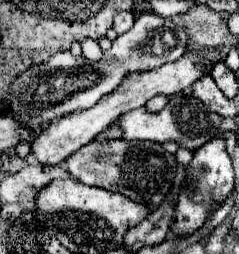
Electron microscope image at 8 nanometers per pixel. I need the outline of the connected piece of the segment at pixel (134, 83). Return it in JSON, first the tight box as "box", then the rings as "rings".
{"box":[32,52,222,164],"rings":[[[188,52],[180,60],[164,64],[164,66],[160,66],[160,68],[156,68],[152,72],[128,74],[128,78],[124,78],[124,82],[112,94],[106,94],[92,108],[80,110],[76,114],[66,114],[64,118],[58,118],[56,122],[44,126],[40,130],[40,134],[36,134],[36,138],[32,140],[32,154],[36,156],[36,160],[40,164],[60,164],[70,154],[74,154],[80,146],[92,142],[100,132],[104,132],[126,110],[134,110],[138,106],[144,106],[156,94],[172,96],[172,94],[178,94],[178,92],[190,88],[192,82],[196,78],[200,78],[200,72],[210,72],[210,66],[214,62],[218,62],[220,58],[222,58],[220,52]]]}

